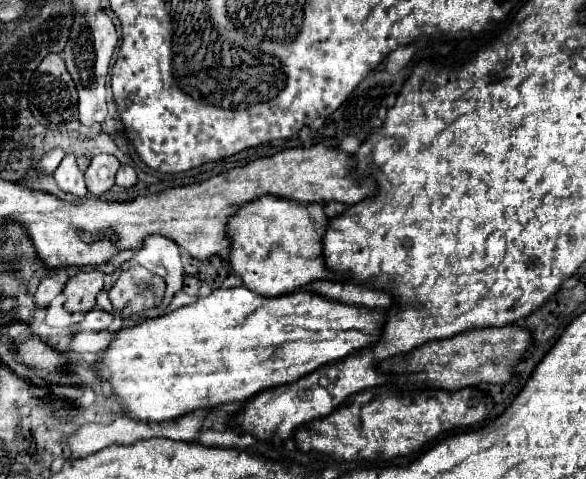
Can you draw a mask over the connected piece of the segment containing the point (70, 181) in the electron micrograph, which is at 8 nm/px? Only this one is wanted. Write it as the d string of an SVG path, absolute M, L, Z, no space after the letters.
M65 155L61 165L55 169L53 177L59 189L63 189L65 193L71 193L75 197L87 197L87 187L83 181L83 173L77 169L75 155Z

